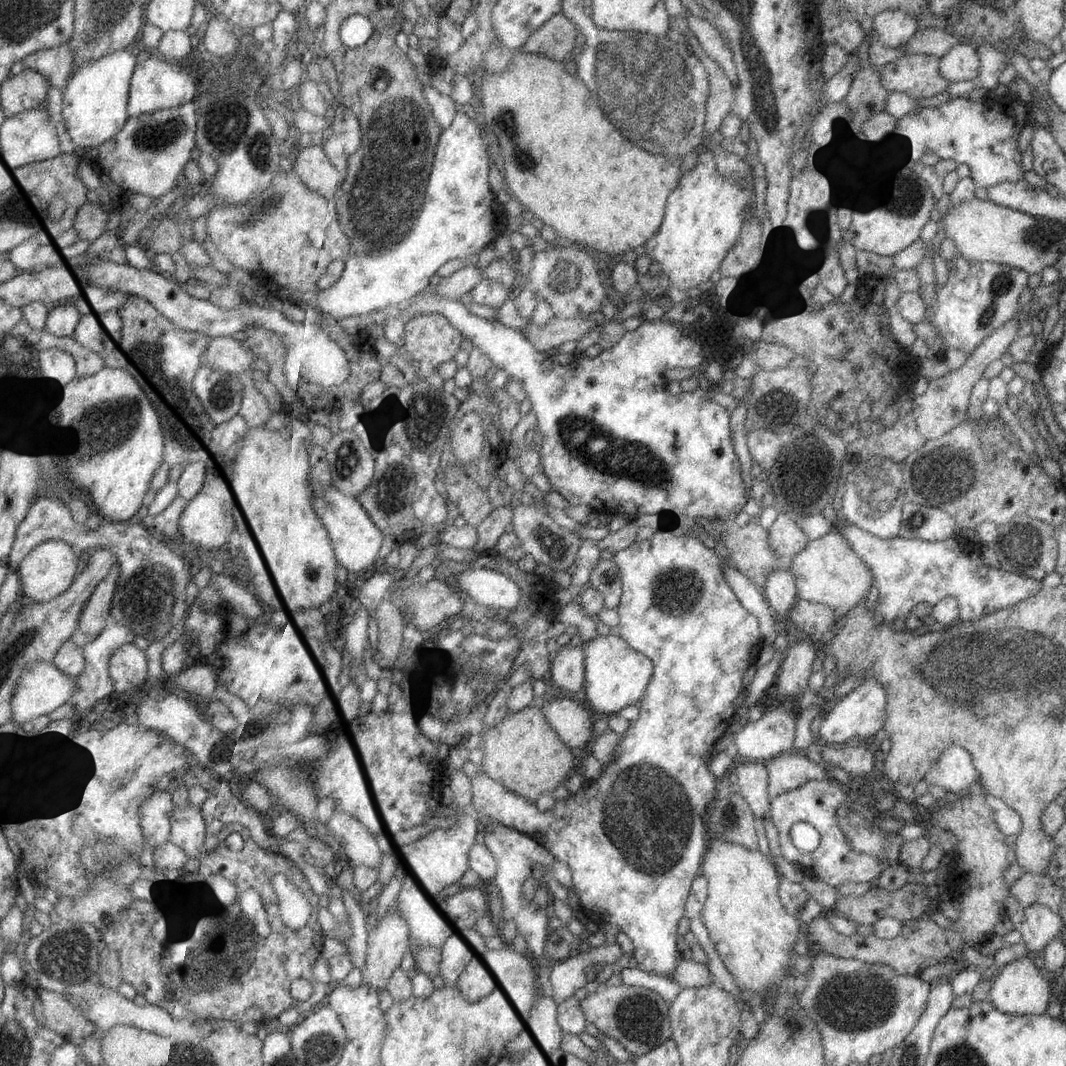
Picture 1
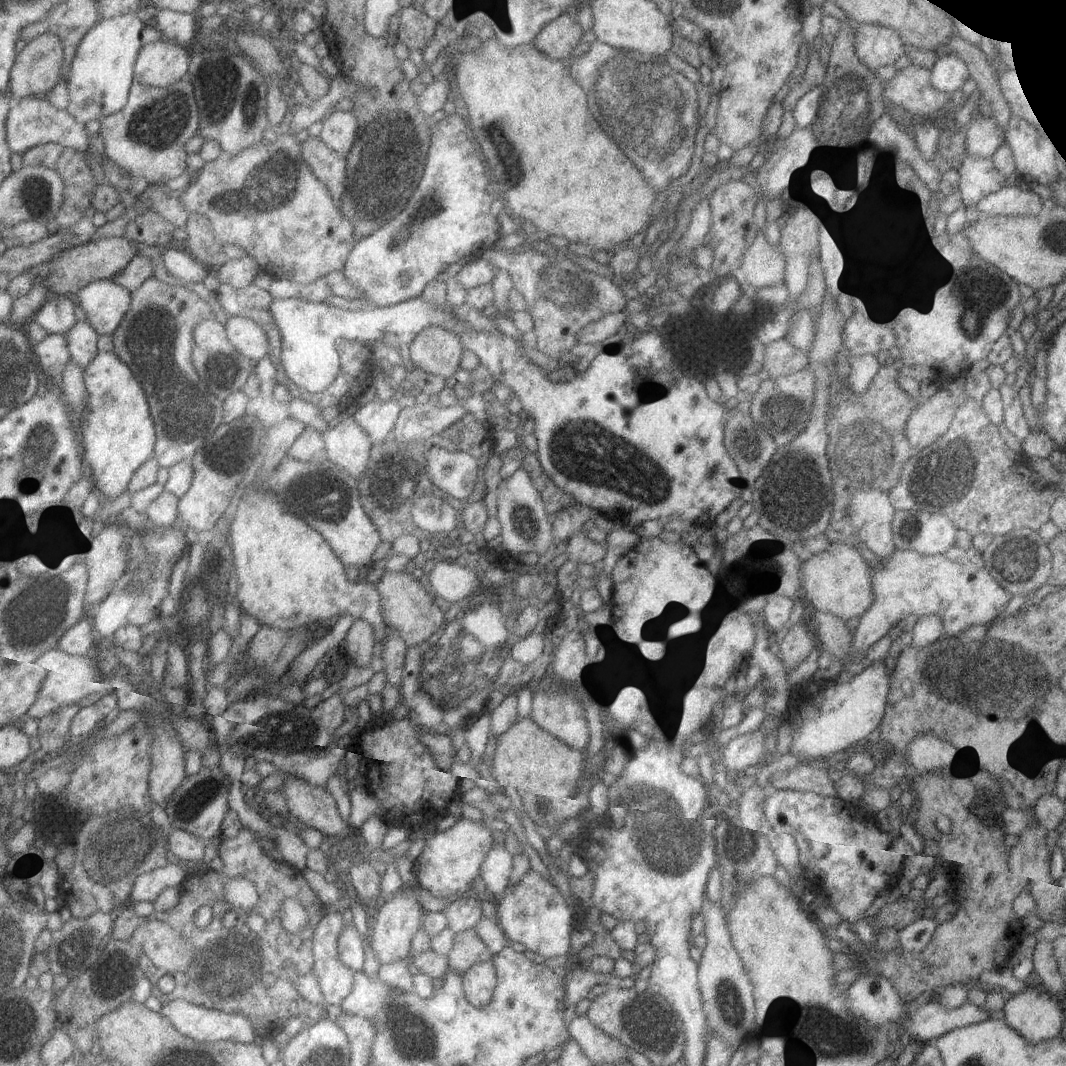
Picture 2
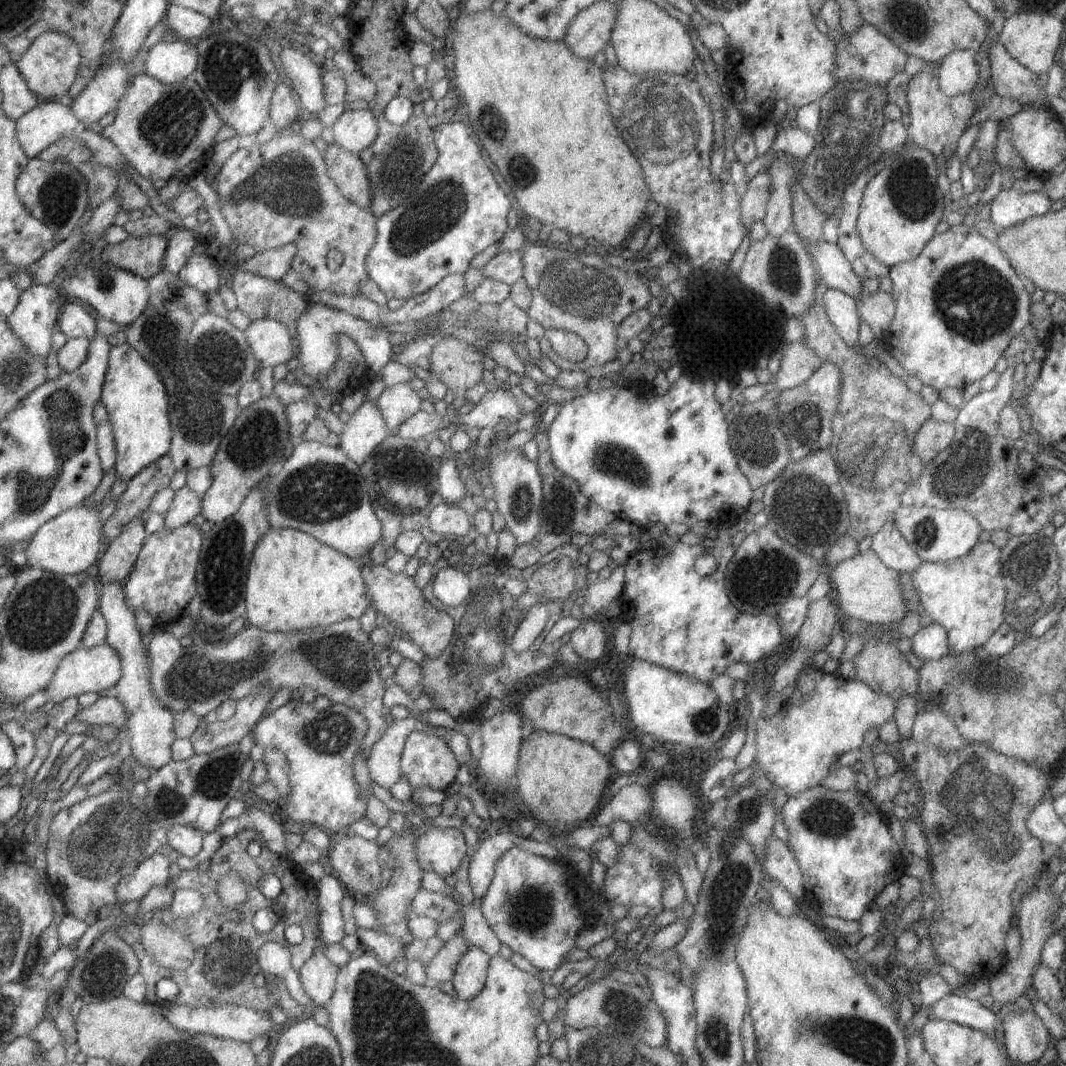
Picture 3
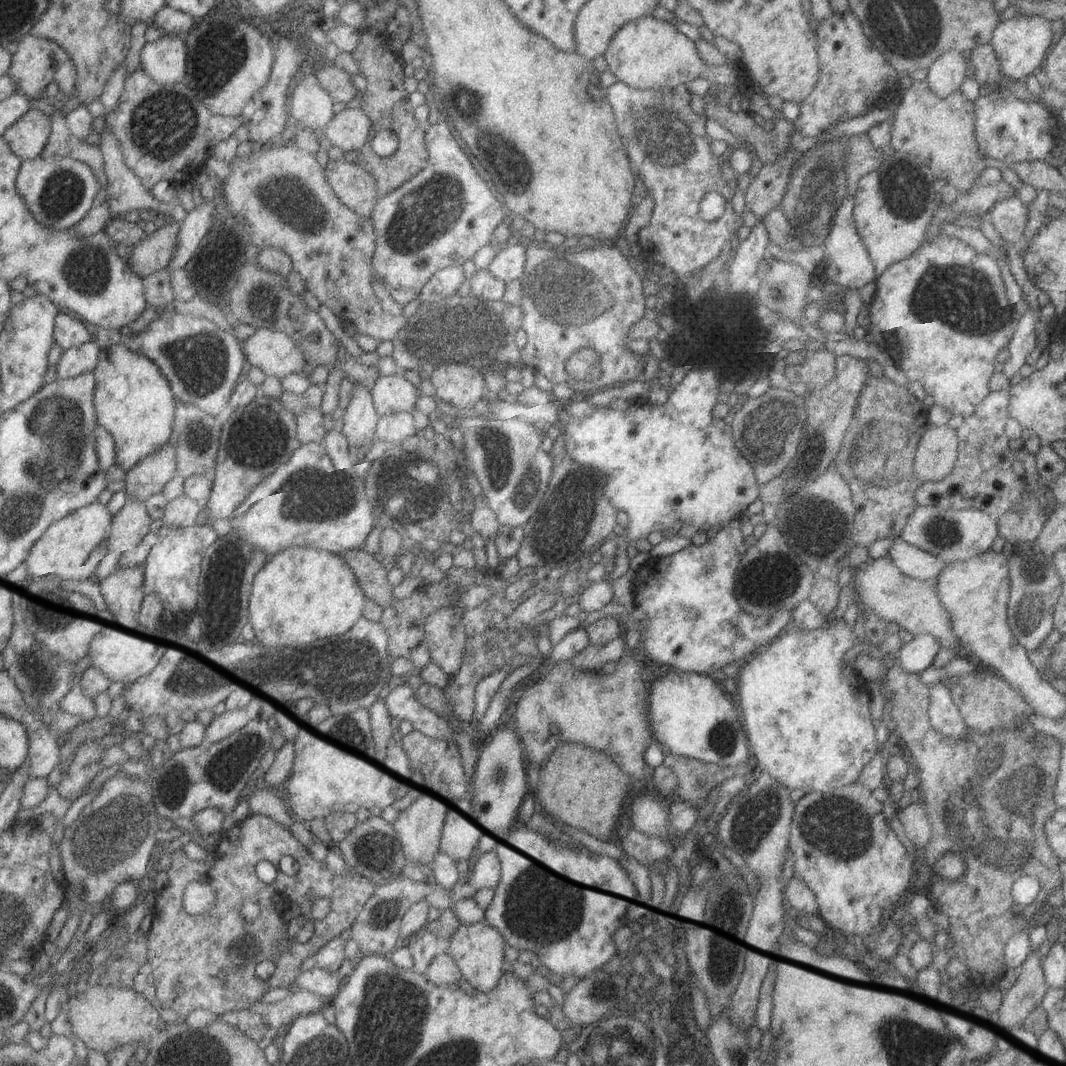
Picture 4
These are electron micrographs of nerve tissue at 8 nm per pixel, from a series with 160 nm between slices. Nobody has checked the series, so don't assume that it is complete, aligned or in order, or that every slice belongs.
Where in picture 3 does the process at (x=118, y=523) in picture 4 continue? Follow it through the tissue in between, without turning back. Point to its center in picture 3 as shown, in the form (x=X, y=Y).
(x=121, y=555)

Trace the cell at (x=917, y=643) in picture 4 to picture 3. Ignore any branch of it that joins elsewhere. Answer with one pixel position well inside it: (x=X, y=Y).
(x=930, y=643)

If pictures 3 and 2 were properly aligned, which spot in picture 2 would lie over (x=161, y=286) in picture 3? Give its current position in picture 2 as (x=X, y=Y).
(x=151, y=284)

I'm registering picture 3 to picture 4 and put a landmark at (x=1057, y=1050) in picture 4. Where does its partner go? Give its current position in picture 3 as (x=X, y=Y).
(x=1056, y=1037)

